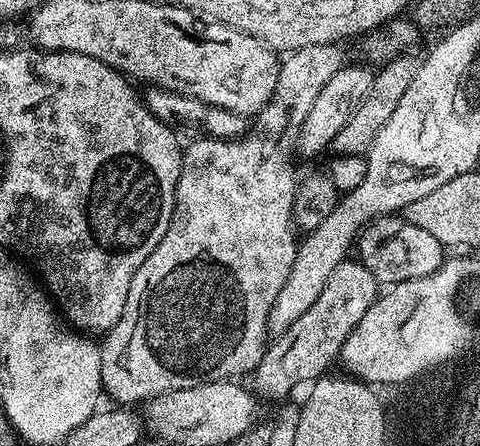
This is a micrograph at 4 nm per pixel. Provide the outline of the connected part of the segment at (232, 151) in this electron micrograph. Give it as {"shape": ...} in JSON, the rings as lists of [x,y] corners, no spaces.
{"shape":[[[311,44],[311,48],[299,48],[290,50],[280,59],[277,71],[277,83],[275,92],[269,103],[256,115],[257,127],[239,138],[203,138],[193,140],[190,146],[184,147],[181,156],[181,175],[175,188],[175,208],[171,216],[171,224],[167,232],[163,232],[163,240],[155,244],[155,252],[139,264],[139,272],[131,280],[131,288],[127,292],[127,304],[123,304],[123,316],[104,335],[100,343],[101,348],[101,388],[106,395],[114,398],[114,403],[125,408],[133,408],[138,404],[144,404],[150,398],[157,398],[167,392],[175,392],[183,388],[195,388],[199,384],[211,384],[226,380],[237,380],[248,372],[256,371],[257,365],[265,355],[269,332],[269,313],[275,304],[275,296],[279,296],[279,288],[287,284],[287,276],[291,272],[291,264],[295,264],[295,256],[299,245],[298,239],[293,239],[295,223],[293,220],[293,205],[297,199],[297,187],[299,177],[293,171],[293,162],[281,151],[281,138],[290,137],[291,132],[296,131],[299,123],[307,120],[307,112],[311,112],[311,104],[319,97],[319,92],[327,85],[327,80],[339,72],[339,68],[347,65],[347,58],[341,51],[342,47],[337,44]]]}

